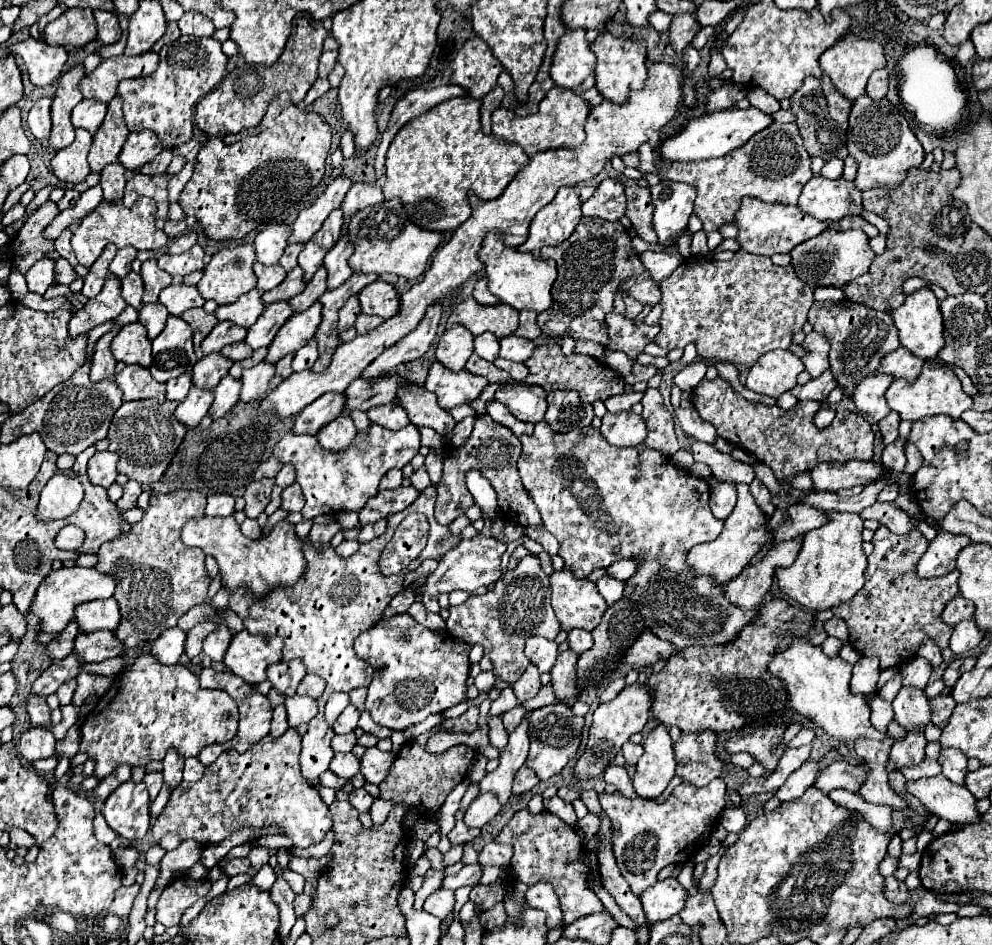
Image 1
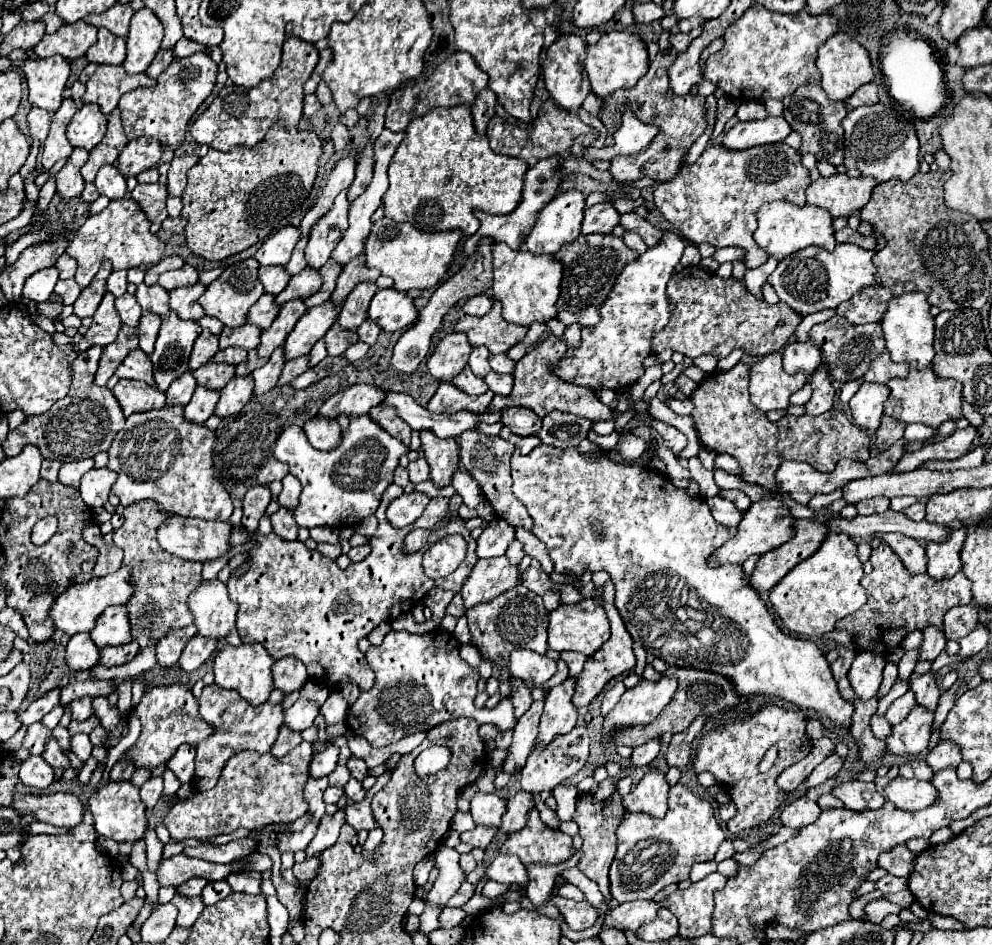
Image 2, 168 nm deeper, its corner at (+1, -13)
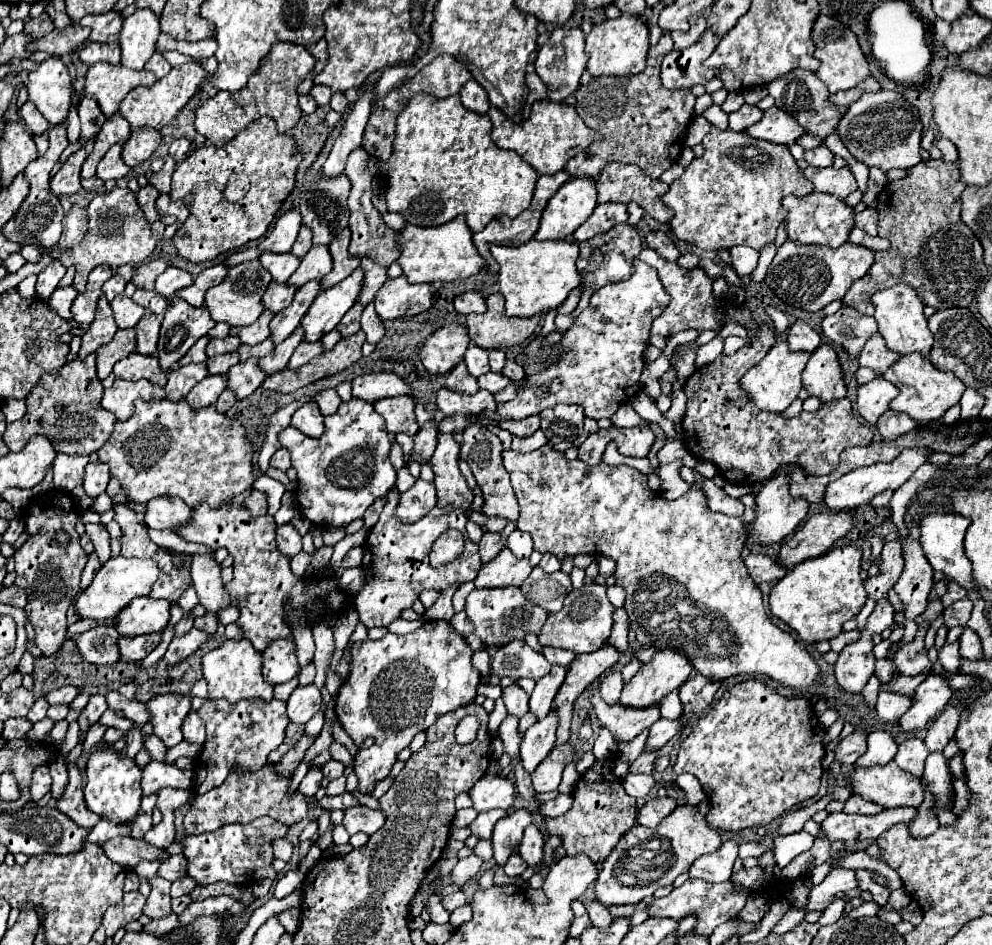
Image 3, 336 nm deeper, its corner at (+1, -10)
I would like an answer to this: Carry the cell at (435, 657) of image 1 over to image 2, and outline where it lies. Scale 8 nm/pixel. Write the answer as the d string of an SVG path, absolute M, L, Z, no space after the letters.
M436 628L428 634L410 634L410 632L388 632L384 642L376 648L370 648L366 652L366 660L370 668L376 674L374 686L368 692L360 692L358 700L350 704L346 724L350 730L362 738L366 738L374 748L388 746L392 742L402 740L404 736L430 730L442 722L448 722L452 718L460 716L474 716L478 710L474 706L476 698L476 684L480 680L478 668L472 668L460 658L460 644L454 634Z

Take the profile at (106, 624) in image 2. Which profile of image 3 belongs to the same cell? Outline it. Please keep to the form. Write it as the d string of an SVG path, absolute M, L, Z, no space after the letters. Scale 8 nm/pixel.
M134 597L116 617L114 629L120 637L138 637L156 633L166 627L170 619L170 603L150 597Z

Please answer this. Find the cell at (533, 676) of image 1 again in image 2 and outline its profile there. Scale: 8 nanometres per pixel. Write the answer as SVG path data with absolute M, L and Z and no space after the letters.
M512 680L512 688L516 688L516 692L514 692L514 696L512 696L512 704L514 704L514 714L516 714L516 718L520 718L528 708L530 708L530 704L532 704L532 694L530 694L530 688L526 688L524 684L522 684L522 680Z

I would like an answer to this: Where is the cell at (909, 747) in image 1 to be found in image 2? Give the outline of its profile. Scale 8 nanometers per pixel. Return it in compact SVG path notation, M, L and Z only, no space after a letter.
M916 706L904 722L892 726L892 734L886 738L886 746L892 754L920 754L930 740L934 712L924 706Z

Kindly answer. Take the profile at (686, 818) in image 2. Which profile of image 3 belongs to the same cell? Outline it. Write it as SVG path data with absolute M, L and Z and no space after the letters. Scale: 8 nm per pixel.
M678 805L658 827L650 829L650 827L642 827L642 825L634 825L614 847L614 851L610 853L610 857L602 863L598 879L596 879L596 899L604 905L636 905L648 897L652 897L652 893L660 887L672 885L674 879L682 873L688 873L690 865L706 855L706 853L714 853L718 851L722 845L722 837L716 829L708 827L706 817L698 811L698 807L694 805Z

